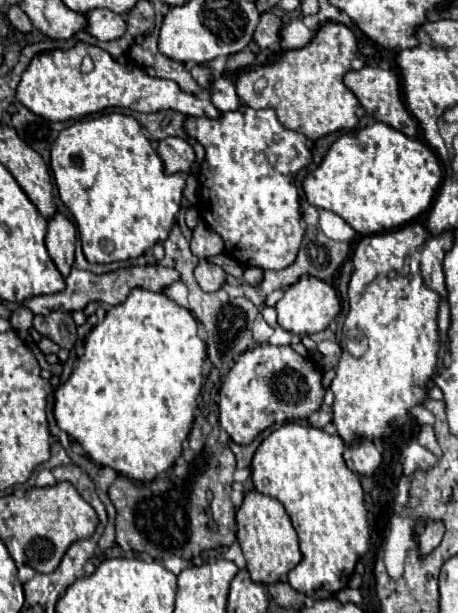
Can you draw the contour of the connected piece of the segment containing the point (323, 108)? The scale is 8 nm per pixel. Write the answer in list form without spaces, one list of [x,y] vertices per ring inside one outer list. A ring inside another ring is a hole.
[[[324,22],[318,30],[316,36],[310,40],[310,44],[306,44],[304,48],[298,50],[286,50],[278,56],[274,56],[270,62],[258,66],[258,68],[248,68],[248,70],[240,70],[236,74],[236,94],[238,98],[250,106],[250,108],[274,108],[278,114],[278,122],[294,132],[304,134],[310,140],[322,138],[330,132],[338,132],[338,130],[350,130],[358,124],[358,100],[356,96],[344,86],[342,76],[350,70],[350,60],[354,58],[354,54],[358,52],[358,44],[356,44],[356,36],[354,32],[338,22]]]

